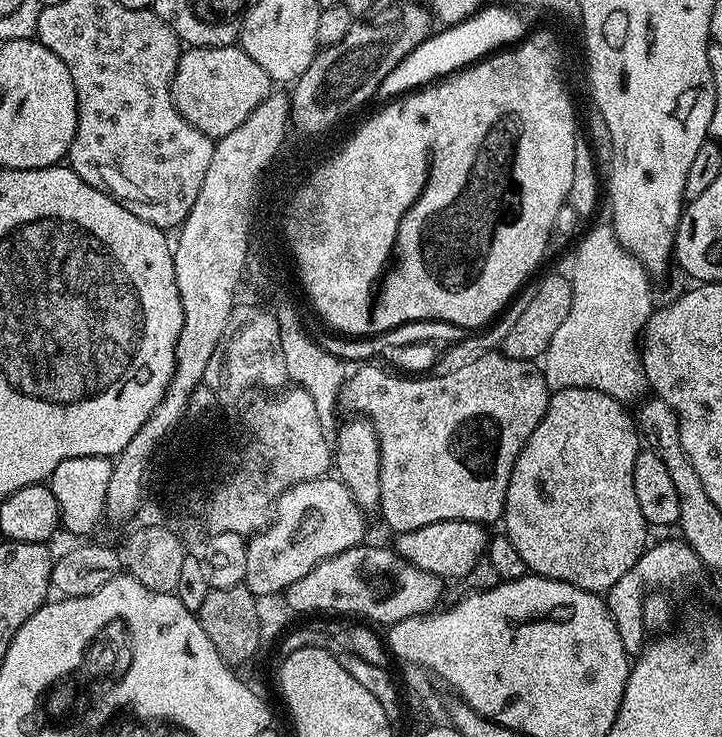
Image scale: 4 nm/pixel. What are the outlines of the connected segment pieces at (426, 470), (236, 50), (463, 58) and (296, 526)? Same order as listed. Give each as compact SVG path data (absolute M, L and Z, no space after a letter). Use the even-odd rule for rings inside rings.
M500 350L477 355L475 358L469 359L468 364L462 366L460 370L454 370L444 375L430 376L431 374L428 374L423 378L409 378L404 374L385 371L383 372L376 364L362 365L357 372L355 369L347 377L339 397L339 403L343 410L345 408L348 414L359 414L361 417L367 418L376 428L380 447L380 477L382 478L379 515L384 516L385 522L393 528L393 533L396 534L418 530L422 526L430 526L430 522L446 522L447 520L478 522L485 526L492 526L495 520L497 523L504 514L504 499L510 482L510 474L514 470L514 462L518 458L526 438L530 438L530 434L534 434L534 426L538 426L538 422L542 422L542 418L546 414L550 389L548 383L544 381L543 371L533 361L510 358Z
M229 46L227 48L194 48L189 47L180 53L180 65L176 67L176 79L172 82L172 99L176 102L176 109L202 134L219 138L230 134L230 130L238 130L246 118L273 91L274 81L268 77L266 70L250 58L243 48Z
M486 4L470 18L435 31L426 42L415 47L382 80L377 97L382 98L381 101L384 102L397 99L411 90L425 87L438 79L452 75L500 49L523 41L527 35L525 32L528 28L528 22L522 15L524 14L516 8L513 11L506 6Z
M331 475L288 488L276 501L268 527L247 541L249 591L256 597L283 593L298 578L310 574L314 566L326 562L326 558L357 547L365 539L364 520L365 513L360 511L348 487Z

